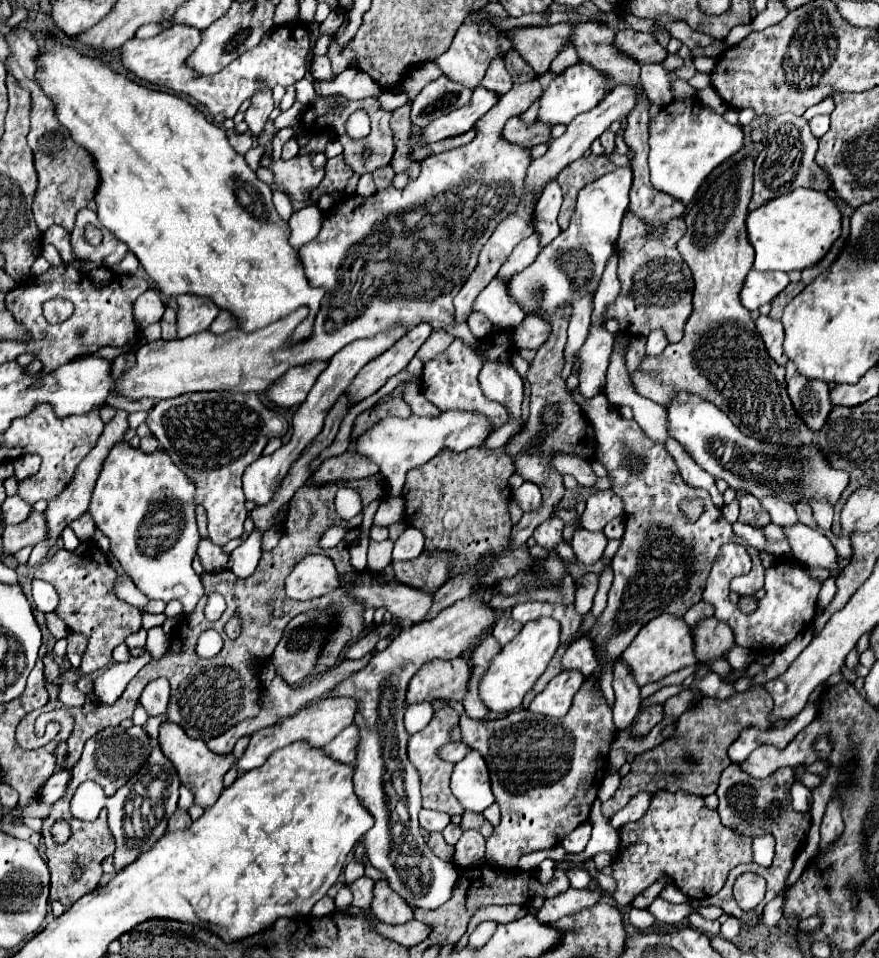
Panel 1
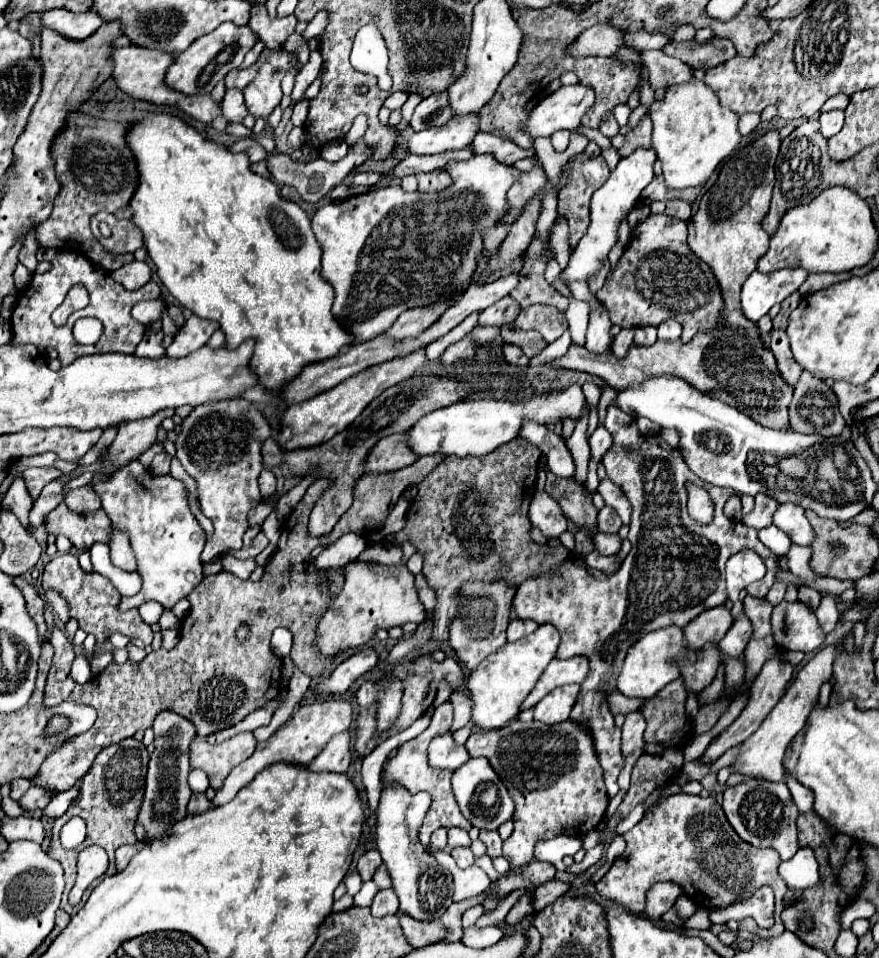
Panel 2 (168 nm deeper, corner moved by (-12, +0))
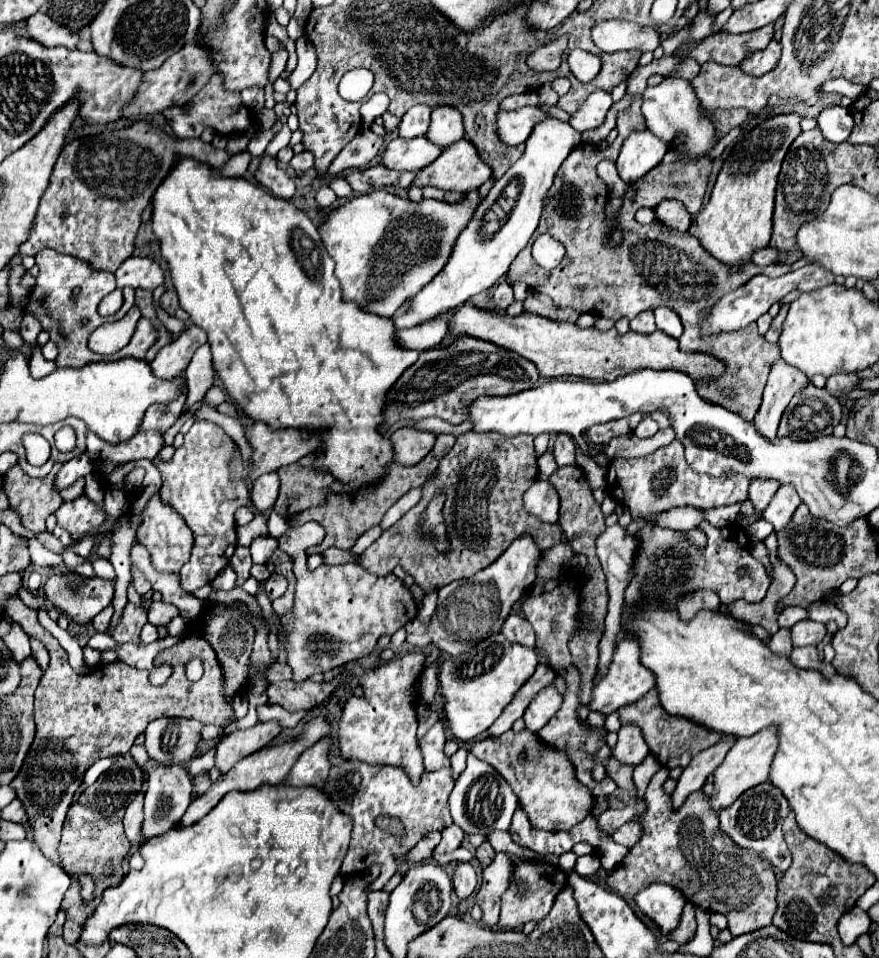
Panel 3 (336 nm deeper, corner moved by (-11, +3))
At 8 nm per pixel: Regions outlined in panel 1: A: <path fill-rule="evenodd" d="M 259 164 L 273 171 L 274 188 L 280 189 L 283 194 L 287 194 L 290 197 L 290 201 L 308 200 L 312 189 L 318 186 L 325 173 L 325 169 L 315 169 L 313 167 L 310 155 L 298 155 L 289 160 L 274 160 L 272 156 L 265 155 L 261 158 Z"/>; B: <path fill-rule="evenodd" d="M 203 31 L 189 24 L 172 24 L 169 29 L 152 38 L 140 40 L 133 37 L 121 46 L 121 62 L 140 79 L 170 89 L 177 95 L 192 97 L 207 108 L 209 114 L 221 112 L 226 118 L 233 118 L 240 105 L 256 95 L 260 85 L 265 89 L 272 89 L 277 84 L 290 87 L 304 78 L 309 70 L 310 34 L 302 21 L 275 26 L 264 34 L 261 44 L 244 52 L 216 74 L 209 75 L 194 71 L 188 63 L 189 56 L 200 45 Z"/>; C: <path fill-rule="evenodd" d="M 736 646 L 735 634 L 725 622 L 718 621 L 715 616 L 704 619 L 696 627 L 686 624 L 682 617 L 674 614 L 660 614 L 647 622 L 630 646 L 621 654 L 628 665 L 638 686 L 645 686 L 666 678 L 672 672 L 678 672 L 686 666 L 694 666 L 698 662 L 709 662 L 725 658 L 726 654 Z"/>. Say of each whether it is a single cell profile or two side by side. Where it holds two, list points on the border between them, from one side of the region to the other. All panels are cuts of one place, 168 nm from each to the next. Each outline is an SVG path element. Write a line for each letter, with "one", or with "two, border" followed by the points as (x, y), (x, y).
A: one
B: one
C: two, border (693, 628), (694, 652), (699, 660)

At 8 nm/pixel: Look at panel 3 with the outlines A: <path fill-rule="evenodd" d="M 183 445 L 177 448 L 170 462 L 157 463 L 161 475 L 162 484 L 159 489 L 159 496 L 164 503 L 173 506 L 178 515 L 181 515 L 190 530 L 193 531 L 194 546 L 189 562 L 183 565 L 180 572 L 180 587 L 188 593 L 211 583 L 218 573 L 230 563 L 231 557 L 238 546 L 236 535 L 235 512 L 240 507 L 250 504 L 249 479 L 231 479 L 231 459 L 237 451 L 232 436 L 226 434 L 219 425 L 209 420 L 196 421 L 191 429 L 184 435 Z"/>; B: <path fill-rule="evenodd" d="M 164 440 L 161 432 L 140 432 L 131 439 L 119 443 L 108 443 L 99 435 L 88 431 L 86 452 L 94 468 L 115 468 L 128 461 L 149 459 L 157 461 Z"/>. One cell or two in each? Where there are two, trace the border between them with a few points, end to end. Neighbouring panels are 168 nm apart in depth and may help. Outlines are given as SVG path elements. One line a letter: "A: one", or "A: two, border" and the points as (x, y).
A: one
B: one

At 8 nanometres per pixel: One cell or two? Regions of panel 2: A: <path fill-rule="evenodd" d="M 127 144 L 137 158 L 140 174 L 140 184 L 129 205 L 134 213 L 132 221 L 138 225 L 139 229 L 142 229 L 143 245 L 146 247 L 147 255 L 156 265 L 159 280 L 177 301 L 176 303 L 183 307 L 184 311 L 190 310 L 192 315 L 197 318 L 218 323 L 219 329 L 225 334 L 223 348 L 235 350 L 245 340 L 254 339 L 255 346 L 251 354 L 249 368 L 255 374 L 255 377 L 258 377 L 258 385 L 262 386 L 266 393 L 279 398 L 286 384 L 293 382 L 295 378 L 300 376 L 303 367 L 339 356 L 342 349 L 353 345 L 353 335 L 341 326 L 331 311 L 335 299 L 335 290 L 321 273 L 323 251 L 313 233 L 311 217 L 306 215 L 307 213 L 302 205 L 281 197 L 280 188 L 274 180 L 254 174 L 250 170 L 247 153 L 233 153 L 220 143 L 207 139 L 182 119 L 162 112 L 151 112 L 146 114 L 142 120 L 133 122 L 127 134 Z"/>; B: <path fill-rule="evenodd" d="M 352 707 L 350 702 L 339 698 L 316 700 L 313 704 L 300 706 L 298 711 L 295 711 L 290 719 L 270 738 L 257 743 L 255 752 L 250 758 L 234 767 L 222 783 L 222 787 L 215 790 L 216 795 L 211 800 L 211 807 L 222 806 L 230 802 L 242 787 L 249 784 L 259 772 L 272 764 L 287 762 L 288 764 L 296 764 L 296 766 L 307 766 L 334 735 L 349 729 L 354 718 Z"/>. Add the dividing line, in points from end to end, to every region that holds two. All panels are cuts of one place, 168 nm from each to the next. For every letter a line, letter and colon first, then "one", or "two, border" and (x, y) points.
A: one
B: one

